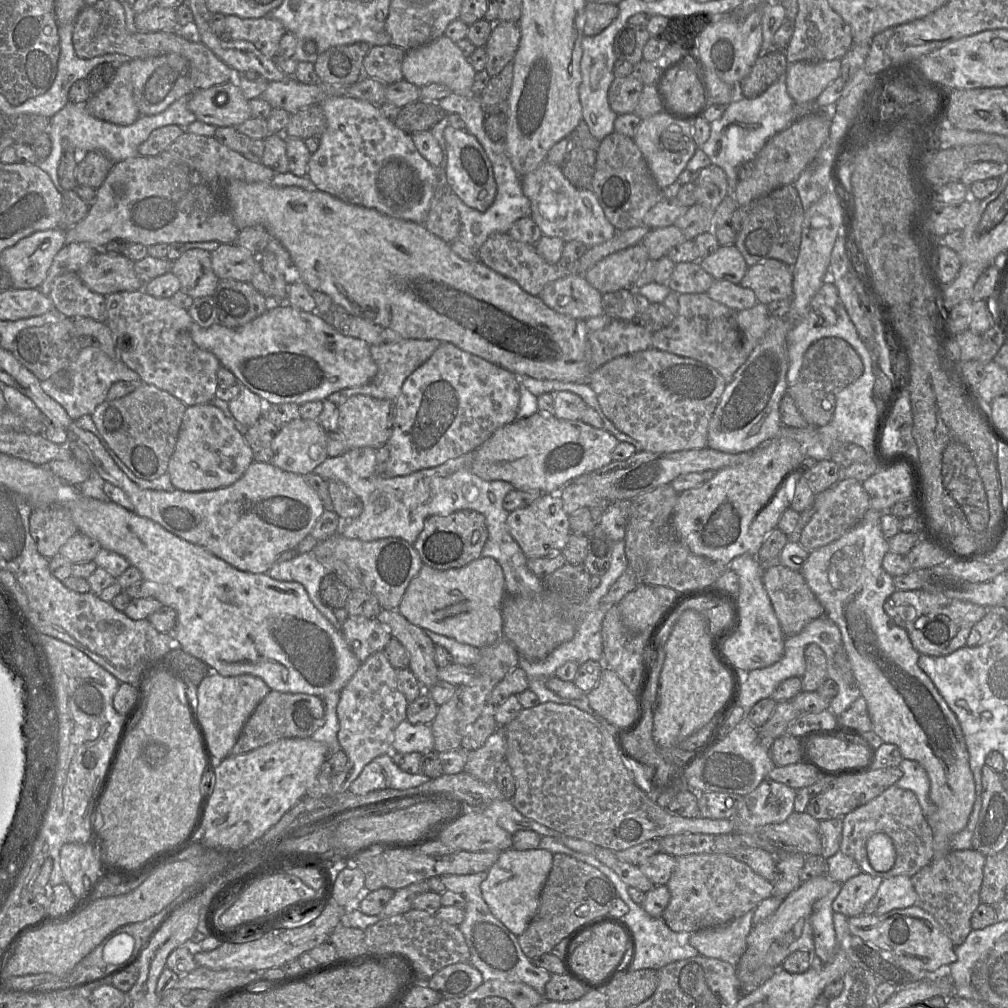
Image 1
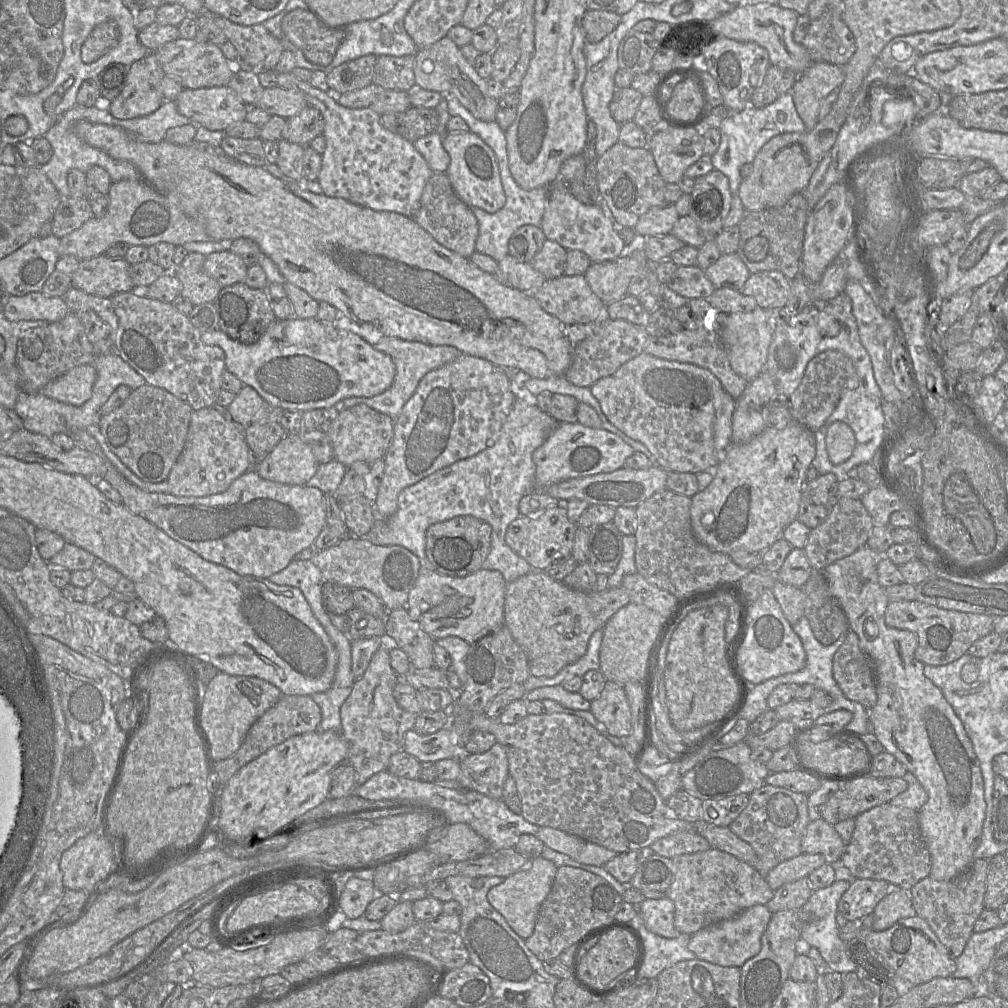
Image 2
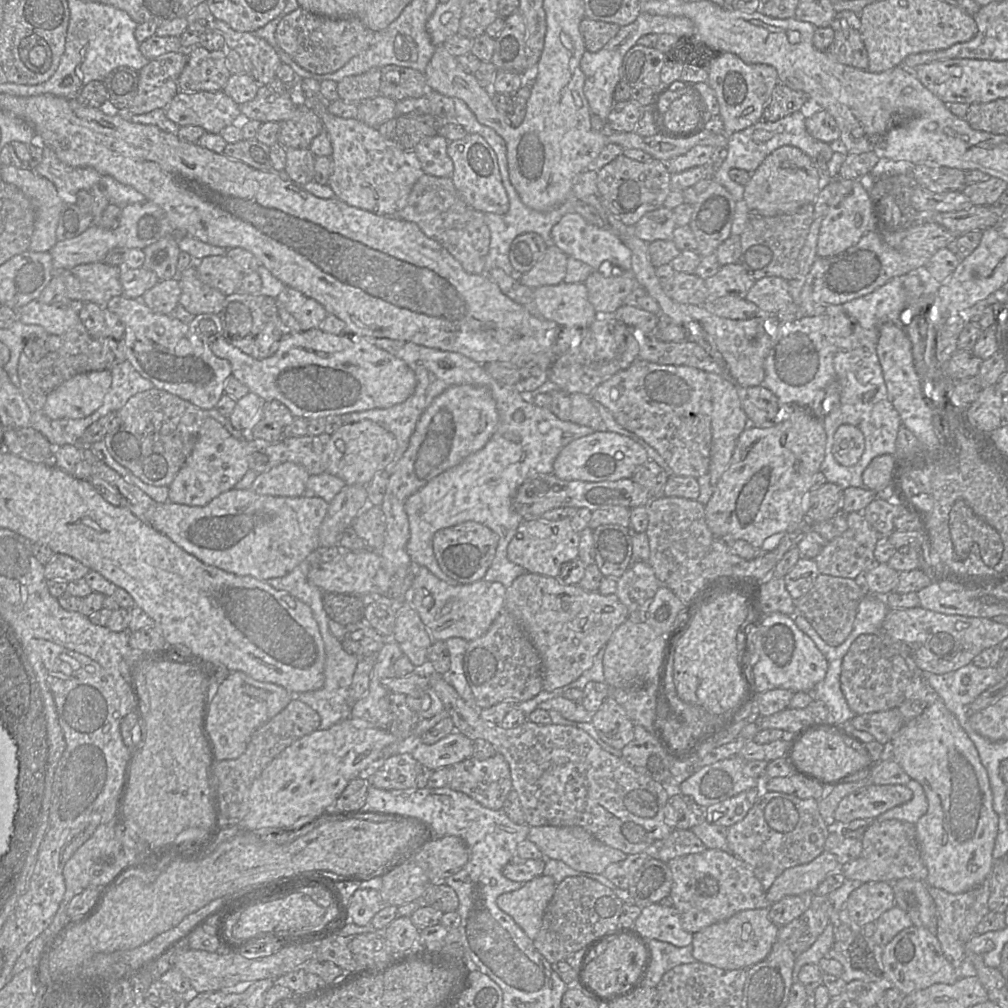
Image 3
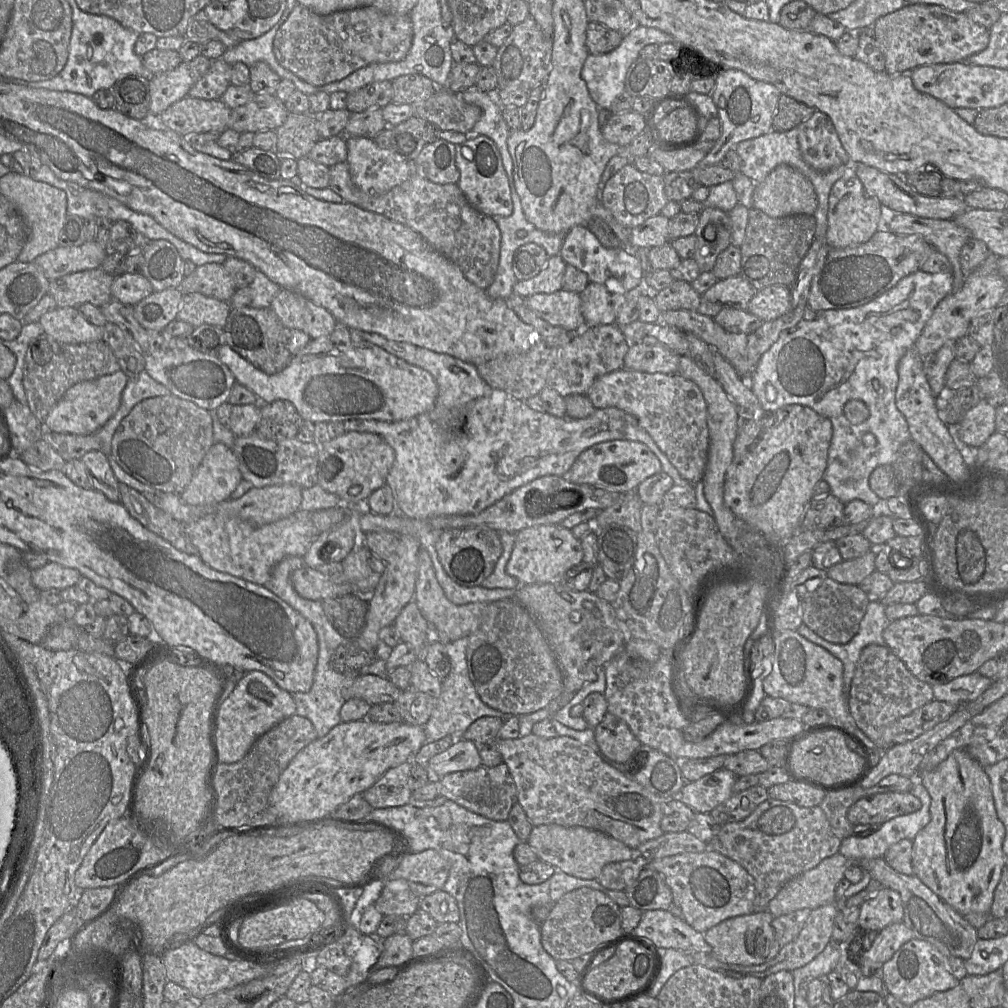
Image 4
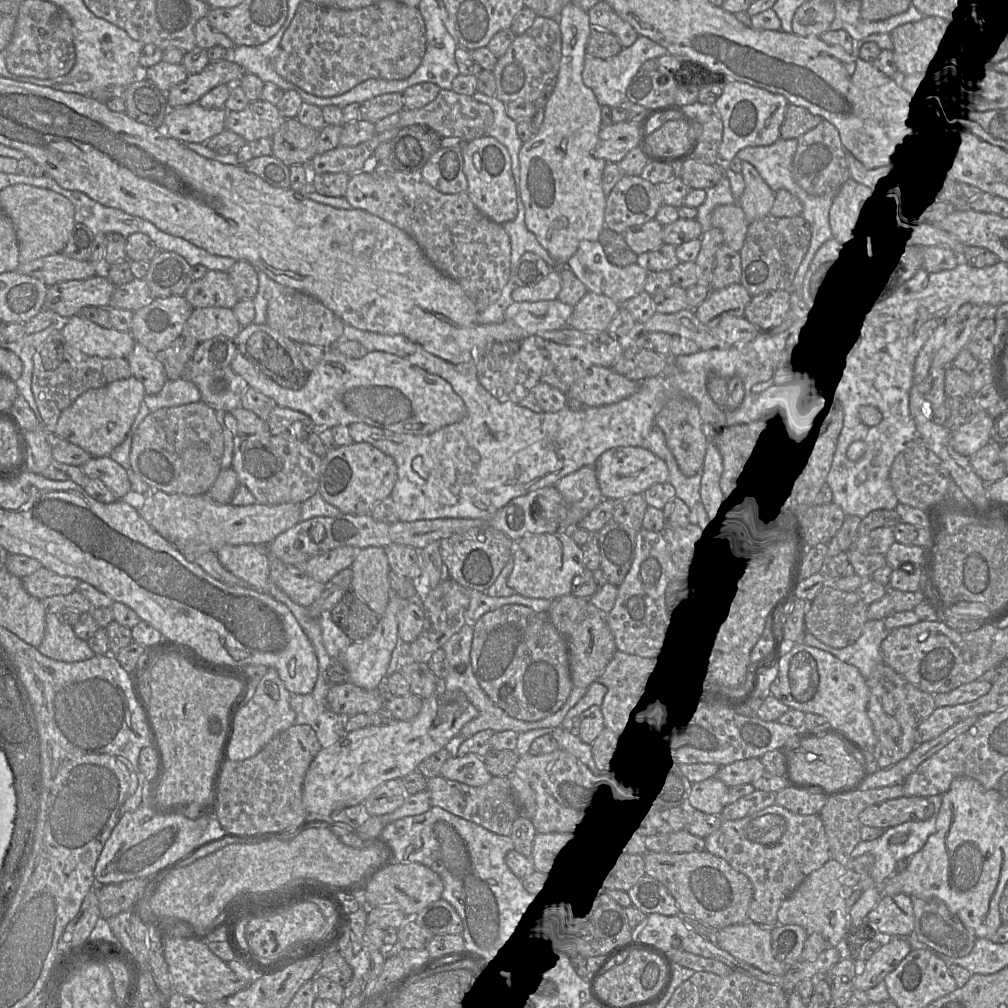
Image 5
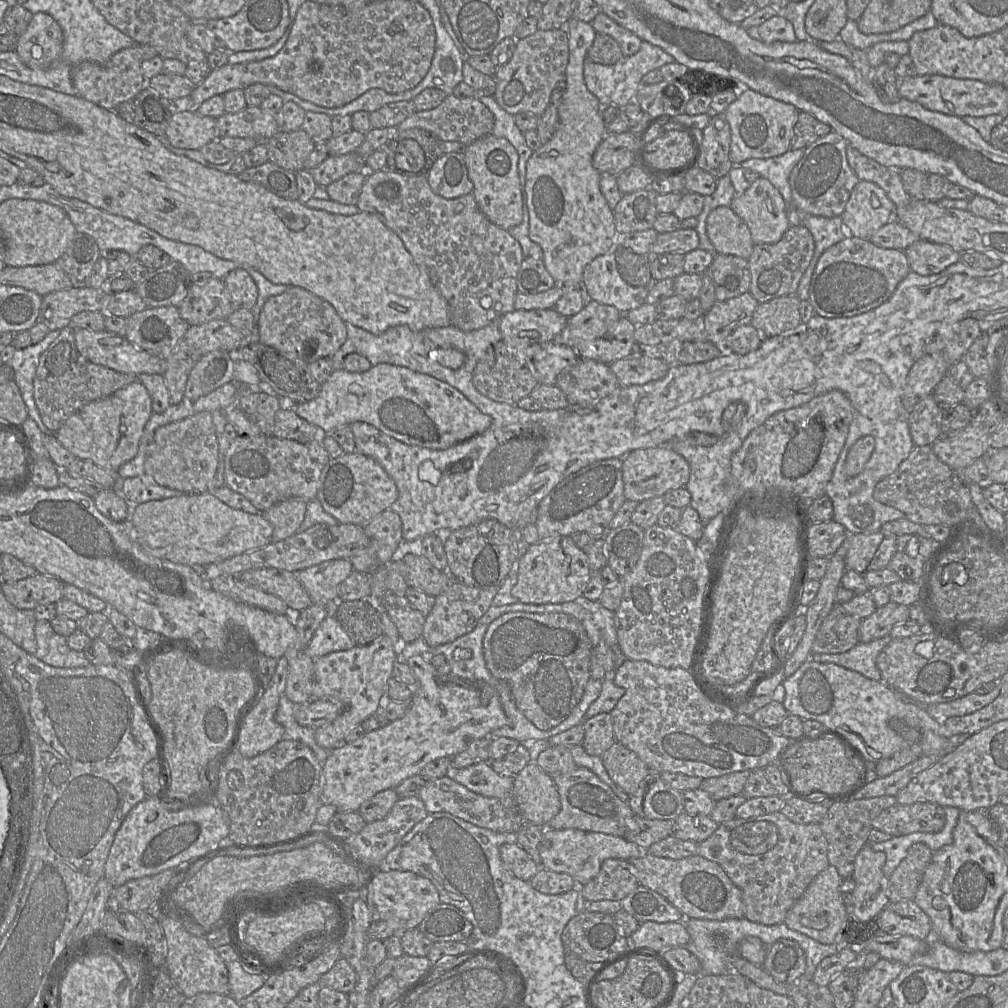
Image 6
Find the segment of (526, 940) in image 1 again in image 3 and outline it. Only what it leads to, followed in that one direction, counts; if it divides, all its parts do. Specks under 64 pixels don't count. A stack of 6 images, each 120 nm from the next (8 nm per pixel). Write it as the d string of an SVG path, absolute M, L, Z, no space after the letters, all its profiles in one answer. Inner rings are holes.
M570 876L557 884L542 920L541 928L533 939L534 947L549 962L565 960L571 954L585 951L591 944L608 933L620 928L619 916L624 903L609 888L598 881L584 876Z

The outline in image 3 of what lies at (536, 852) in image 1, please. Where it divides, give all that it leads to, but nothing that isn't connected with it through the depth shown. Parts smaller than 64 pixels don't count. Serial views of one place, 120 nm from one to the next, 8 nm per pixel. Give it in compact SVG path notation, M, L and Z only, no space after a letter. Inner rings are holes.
M543 874L524 883L518 890L501 894L497 898L496 903L533 940L541 928L544 912L555 893L556 886L552 877Z

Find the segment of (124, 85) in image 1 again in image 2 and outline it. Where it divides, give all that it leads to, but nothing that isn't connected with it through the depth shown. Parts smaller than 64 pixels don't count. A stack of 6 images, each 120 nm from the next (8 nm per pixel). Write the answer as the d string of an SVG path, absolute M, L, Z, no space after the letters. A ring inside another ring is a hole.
M154 53L130 65L126 85L120 95L109 103L109 112L117 119L133 119L147 116L156 111L164 102L161 83L166 76Z

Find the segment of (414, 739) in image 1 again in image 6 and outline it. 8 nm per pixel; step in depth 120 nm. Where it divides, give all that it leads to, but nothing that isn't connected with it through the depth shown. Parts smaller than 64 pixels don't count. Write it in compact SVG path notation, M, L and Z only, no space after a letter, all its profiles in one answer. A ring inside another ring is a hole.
M488 761L452 770L446 776L477 794L492 798L510 798L514 783L514 777L500 776Z

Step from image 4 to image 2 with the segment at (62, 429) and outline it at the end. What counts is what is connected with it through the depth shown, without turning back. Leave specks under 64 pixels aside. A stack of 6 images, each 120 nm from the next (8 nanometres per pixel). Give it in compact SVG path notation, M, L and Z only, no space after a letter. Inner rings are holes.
M92 364L79 365L49 382L40 392L48 398L80 406L91 398L96 377Z

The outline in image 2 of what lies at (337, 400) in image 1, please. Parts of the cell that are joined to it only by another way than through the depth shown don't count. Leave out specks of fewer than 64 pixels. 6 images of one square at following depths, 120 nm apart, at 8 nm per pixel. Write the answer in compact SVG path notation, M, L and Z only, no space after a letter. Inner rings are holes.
M383 336L374 346L377 351L389 355L395 365L395 376L391 386L383 393L373 397L349 397L335 404L338 412L357 404L365 404L370 408L385 414L394 420L401 413L405 403L414 394L420 380L428 372L444 366L455 360L462 352L448 345L428 345L418 341L407 341L399 338Z

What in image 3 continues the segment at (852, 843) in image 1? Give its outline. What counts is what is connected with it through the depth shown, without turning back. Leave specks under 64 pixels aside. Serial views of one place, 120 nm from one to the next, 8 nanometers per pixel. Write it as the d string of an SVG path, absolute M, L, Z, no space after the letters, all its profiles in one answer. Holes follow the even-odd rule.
M897 819L873 820L862 835L861 842L861 855L840 865L840 871L846 878L863 883L889 882L902 878L926 882L928 869L921 856L916 824Z

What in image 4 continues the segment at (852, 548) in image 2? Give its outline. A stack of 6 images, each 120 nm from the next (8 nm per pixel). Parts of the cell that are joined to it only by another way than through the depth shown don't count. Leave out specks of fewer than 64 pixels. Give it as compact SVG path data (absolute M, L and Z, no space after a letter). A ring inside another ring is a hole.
M870 550L861 557L843 560L829 567L826 570L827 576L839 583L859 585L876 570L875 558L875 553Z

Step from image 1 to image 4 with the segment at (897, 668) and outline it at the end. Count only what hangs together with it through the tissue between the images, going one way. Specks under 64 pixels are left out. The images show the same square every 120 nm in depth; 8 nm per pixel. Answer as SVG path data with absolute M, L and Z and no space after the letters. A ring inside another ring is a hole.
M956 749L935 769L918 772L916 780L925 786L931 797L931 819L913 840L913 875L961 915L990 914L994 892L1006 866L1006 855L1002 849L1005 826L998 818L990 778L984 766L967 751Z

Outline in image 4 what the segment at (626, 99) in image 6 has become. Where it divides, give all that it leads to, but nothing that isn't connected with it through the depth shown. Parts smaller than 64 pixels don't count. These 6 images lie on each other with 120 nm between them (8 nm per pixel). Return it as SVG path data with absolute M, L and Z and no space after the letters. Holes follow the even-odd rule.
M639 25L623 37L621 44L613 51L603 55L589 54L583 64L581 77L587 85L589 94L599 108L610 110L614 100L625 91L626 74L631 64L639 57L641 50L649 44L674 43L675 39L657 28Z

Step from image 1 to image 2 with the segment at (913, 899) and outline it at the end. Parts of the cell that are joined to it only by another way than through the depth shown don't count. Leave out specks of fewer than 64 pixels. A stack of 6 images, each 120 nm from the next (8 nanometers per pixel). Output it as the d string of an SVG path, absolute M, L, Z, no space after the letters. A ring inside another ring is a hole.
M892 887L875 907L873 929L886 930L900 919L915 915L910 892L900 887Z

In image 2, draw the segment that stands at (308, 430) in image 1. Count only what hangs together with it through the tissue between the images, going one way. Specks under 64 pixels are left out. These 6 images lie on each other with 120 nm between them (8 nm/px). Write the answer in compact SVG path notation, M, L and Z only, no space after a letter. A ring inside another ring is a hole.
M287 434L255 467L263 479L286 485L305 485L316 473L319 463L299 434Z

